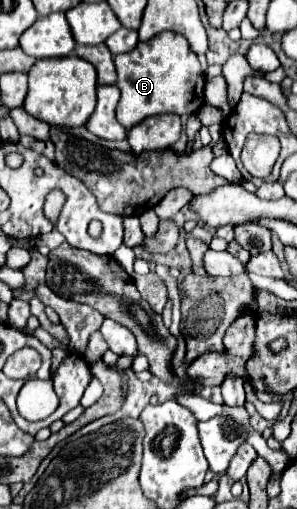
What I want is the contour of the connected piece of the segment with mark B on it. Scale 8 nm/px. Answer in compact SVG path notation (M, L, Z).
M160 32L152 40L140 42L132 52L114 56L114 64L118 70L116 86L122 92L116 118L126 130L148 116L164 112L194 114L204 104L204 70L180 34Z

